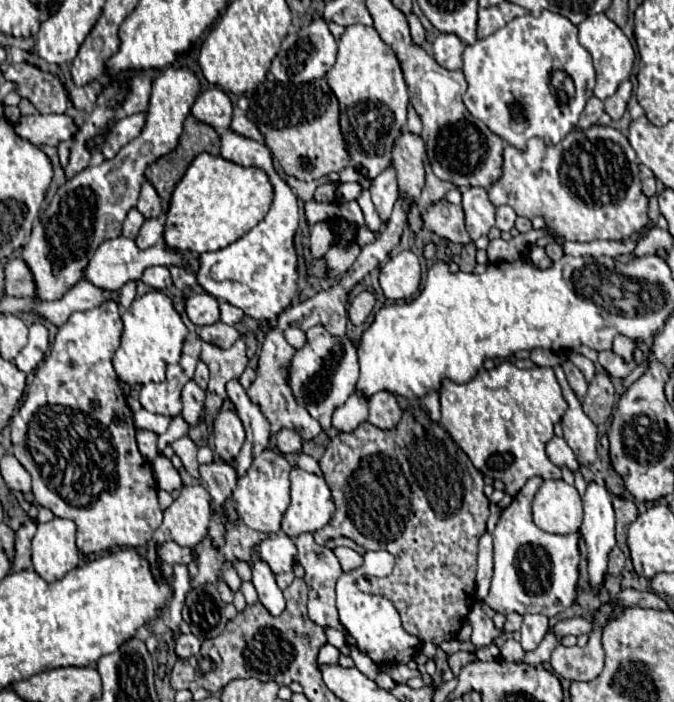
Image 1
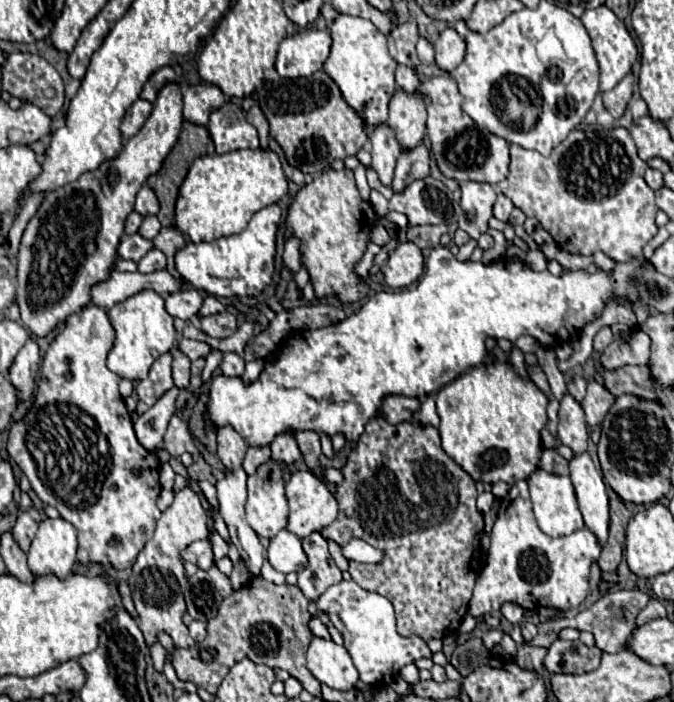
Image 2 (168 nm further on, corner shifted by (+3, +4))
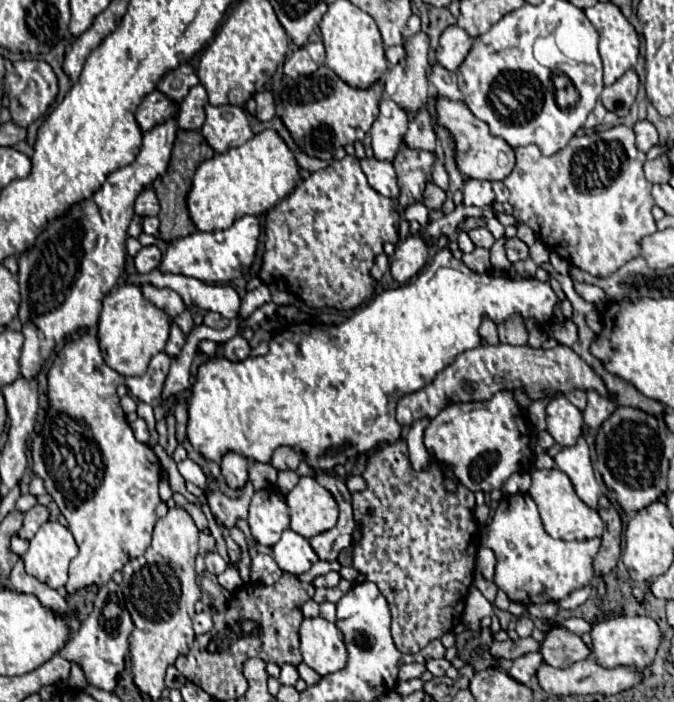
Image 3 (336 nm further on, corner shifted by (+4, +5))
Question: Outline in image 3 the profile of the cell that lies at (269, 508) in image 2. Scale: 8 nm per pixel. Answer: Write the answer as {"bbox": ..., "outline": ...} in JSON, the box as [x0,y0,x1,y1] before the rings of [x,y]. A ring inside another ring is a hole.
{"bbox":[247,488,289,546],"outline":[[[271,488],[257,490],[253,494],[253,500],[251,500],[251,506],[249,506],[249,518],[247,518],[247,522],[249,522],[251,534],[255,536],[255,540],[261,546],[273,546],[281,538],[281,532],[285,528],[289,528],[289,506],[279,498],[279,494],[275,490],[271,490]]]}

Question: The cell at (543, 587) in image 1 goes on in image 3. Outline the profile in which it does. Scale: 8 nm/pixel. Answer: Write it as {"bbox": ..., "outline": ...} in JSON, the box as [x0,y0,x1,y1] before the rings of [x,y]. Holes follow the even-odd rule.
{"bbox":[483,494,601,606],"outline":[[[515,494],[499,502],[487,536],[483,538],[483,546],[495,552],[497,566],[493,582],[497,588],[501,588],[511,602],[529,606],[551,600],[559,602],[573,590],[589,584],[593,578],[593,556],[597,554],[601,540],[593,538],[585,542],[565,542],[551,538],[541,524],[541,516],[533,498],[529,494]]]}

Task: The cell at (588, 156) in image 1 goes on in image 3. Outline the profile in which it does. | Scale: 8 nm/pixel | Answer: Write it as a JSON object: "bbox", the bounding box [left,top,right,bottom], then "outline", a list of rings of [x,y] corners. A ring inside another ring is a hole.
{"bbox":[503,126,655,278],"outline":[[[613,126],[609,130],[575,134],[571,142],[553,156],[543,156],[537,144],[515,148],[517,164],[513,172],[503,180],[509,188],[509,204],[513,206],[513,218],[523,226],[529,226],[535,236],[553,252],[559,252],[565,260],[583,272],[597,278],[609,278],[617,268],[639,256],[639,242],[643,236],[653,234],[655,220],[651,214],[653,198],[651,184],[643,176],[645,154],[635,146],[635,132],[627,126]]]}

